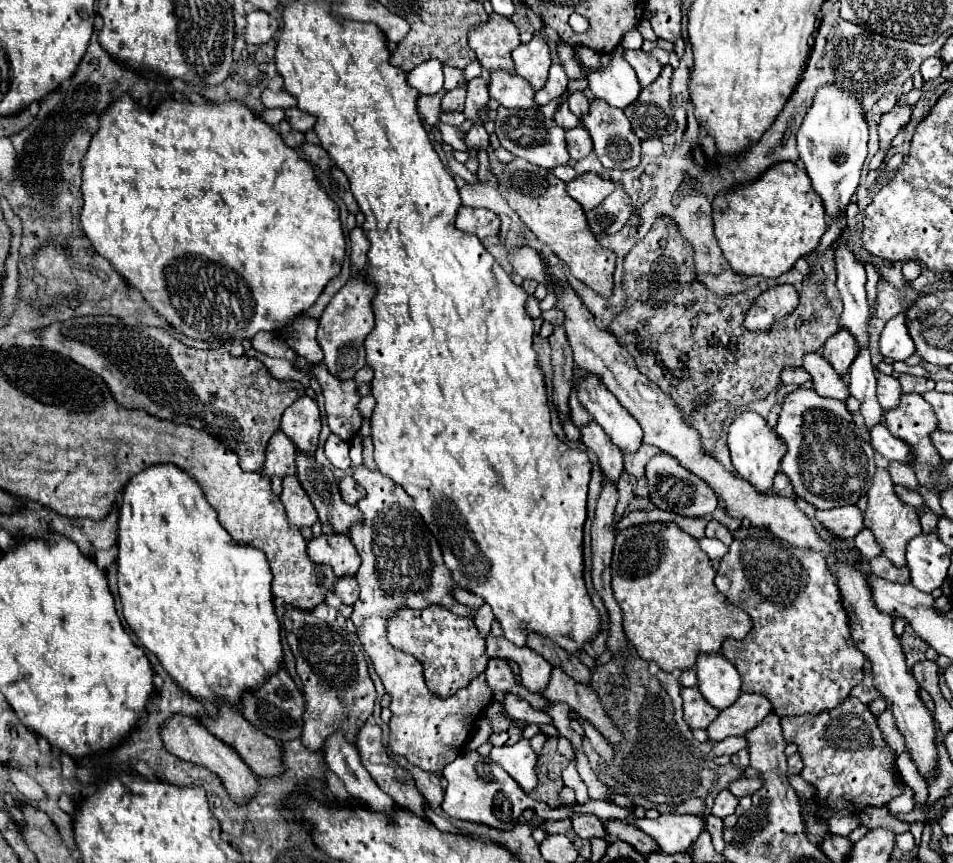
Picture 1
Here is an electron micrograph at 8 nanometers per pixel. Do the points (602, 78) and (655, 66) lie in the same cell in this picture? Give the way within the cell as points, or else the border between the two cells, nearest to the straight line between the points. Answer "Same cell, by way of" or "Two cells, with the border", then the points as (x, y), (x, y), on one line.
Two cells, with the border (626, 50), (624, 52), (625, 59), (629, 62), (629, 65), (633, 67), (633, 69), (635, 70), (638, 82), (641, 84), (642, 88)

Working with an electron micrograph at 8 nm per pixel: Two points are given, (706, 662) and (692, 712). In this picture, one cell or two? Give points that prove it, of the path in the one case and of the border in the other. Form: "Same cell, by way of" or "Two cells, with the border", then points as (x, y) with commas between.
Two cells, with the border (696, 686), (699, 688), (701, 695), (705, 698), (705, 701), (707, 701), (707, 703), (710, 703), (713, 707), (716, 707), (720, 710)

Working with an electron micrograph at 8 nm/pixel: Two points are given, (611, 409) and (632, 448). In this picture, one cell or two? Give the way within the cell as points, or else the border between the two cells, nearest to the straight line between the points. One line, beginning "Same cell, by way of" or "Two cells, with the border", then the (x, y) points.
Same cell, by way of (621, 427)

